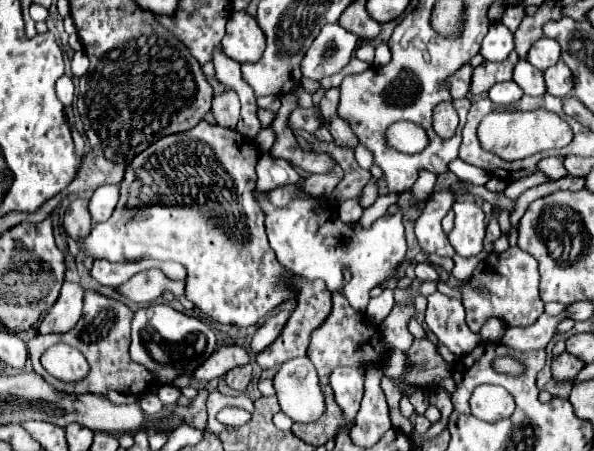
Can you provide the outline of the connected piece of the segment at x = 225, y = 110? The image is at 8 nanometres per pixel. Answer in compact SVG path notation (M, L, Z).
M225 90L221 94L213 96L213 116L219 126L235 128L239 120L239 98L233 90Z

